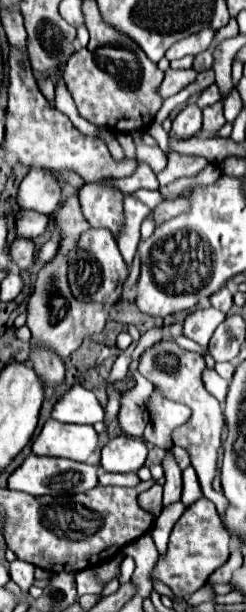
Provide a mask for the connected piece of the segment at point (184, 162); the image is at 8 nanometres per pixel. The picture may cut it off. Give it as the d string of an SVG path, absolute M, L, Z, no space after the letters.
M171 152L167 158L168 164L165 170L157 174L160 186L168 184L168 174L173 174L171 180L181 178L181 176L195 176L201 168L207 166L207 160L199 158L199 156L185 156L185 154Z

